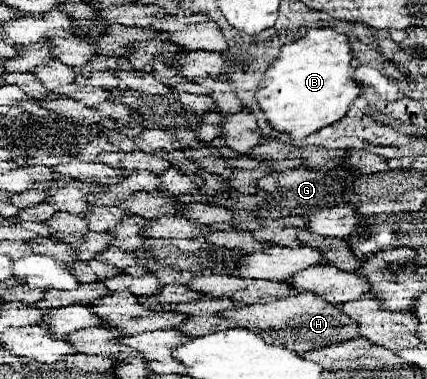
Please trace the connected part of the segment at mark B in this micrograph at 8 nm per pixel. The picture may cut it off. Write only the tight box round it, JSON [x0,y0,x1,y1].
[257,27,363,139]

